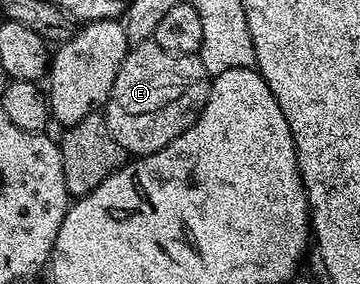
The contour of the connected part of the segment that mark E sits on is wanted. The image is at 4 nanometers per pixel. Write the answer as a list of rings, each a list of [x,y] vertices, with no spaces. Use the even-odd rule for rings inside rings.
[[[153,40],[139,42],[133,48],[127,50],[126,58],[120,64],[120,72],[116,72],[116,84],[112,84],[112,92],[110,99],[106,101],[104,107],[104,117],[108,128],[112,132],[112,136],[116,136],[116,144],[122,146],[123,151],[130,156],[141,156],[144,154],[151,154],[160,148],[164,148],[168,144],[172,144],[172,140],[176,140],[176,136],[180,136],[191,124],[198,119],[200,112],[204,108],[204,104],[210,95],[211,75],[206,73],[204,64],[201,58],[193,54],[177,54],[176,52],[164,52],[164,48],[157,46]]]

